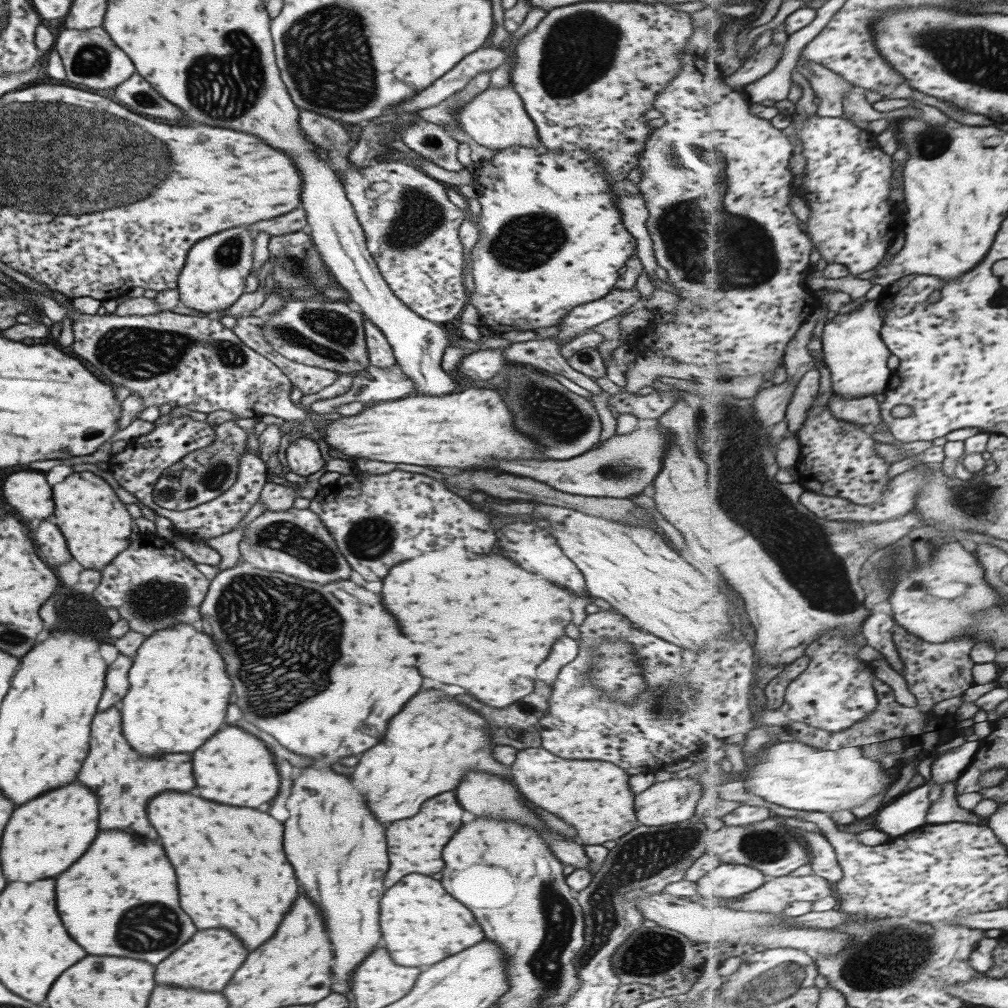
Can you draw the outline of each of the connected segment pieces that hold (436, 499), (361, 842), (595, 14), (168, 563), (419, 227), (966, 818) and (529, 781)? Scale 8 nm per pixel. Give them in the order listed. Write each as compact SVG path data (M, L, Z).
M353 466L349 474L340 475L333 484L321 486L310 499L308 509L320 518L322 526L333 537L351 570L358 572L367 582L383 580L391 564L409 560L411 556L419 556L427 548L451 546L479 554L481 550L493 546L493 540L497 536L487 514L473 510L441 482L420 473L400 469L393 469L385 474L370 474Z
M303 768L297 778L291 780L291 790L285 800L289 818L283 822L283 852L295 870L295 878L301 882L301 890L323 912L327 938L334 948L334 966L330 989L344 995L350 988L352 970L371 952L379 940L377 904L383 894L383 876L389 866L385 852L383 826L369 812L359 790L353 788L351 778L335 774L329 768Z
M587 1L567 6L559 6L548 10L535 28L527 32L526 35L523 35L523 37L518 40L517 44L515 44L515 49L511 51L511 56L515 62L513 62L512 69L510 69L509 72L509 84L511 84L513 90L522 100L527 116L530 116L530 119L535 125L538 140L547 150L561 150L561 148L565 148L567 130L569 130L569 128L577 128L577 130L579 130L579 132L577 132L577 138L579 138L577 146L589 150L599 161L599 164L603 165L604 175L608 180L607 184L615 186L616 183L626 178L632 168L636 167L640 152L644 147L644 142L648 138L657 135L658 131L647 124L648 120L643 117L643 113L653 108L656 94L658 94L660 90L664 90L681 68L679 55L683 55L685 46L688 46L691 52L702 51L708 48L706 41L710 28L710 20L711 14L698 8L691 7L690 10L685 13L681 10L673 9L672 5L661 3Z
M132 534L130 543L109 564L100 571L101 580L92 590L91 595L99 606L116 608L120 619L126 620L131 631L140 632L144 638L155 630L164 629L174 624L185 623L198 625L200 604L208 589L207 578L195 569L192 560L175 550L171 542L156 535Z
M299 110L299 126L311 138L311 142L326 150L334 171L340 172L345 196L363 229L366 249L395 298L425 320L440 325L455 323L463 307L469 303L463 286L464 260L458 235L458 228L464 217L463 211L449 202L439 181L428 177L425 172L411 164L381 160L373 161L372 165L365 168L350 164L346 156L352 141L347 136L348 127L339 121L332 118L327 120L327 116L319 116L315 112Z
M944 784L941 787L940 798L931 804L927 814L929 824L945 824L950 822L967 822L969 824L987 824L988 817L982 817L973 810L959 806L955 798L955 784Z
M539 745L522 747L516 752L514 761L508 767L510 776L525 798L533 804L541 806L551 814L564 820L567 825L575 829L579 840L585 845L601 845L607 840L617 840L635 828L635 814L633 814L633 794L627 786L627 776L622 768L604 760L567 760L557 758Z

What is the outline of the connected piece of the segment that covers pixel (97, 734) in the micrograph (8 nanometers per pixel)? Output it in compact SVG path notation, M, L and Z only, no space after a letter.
M119 653L107 666L104 676L104 689L96 706L96 713L90 724L89 746L76 779L82 785L91 788L99 796L99 830L123 830L135 834L147 834L143 838L155 840L157 834L145 818L147 801L165 790L187 792L195 786L191 774L191 756L189 754L162 754L146 757L136 753L123 736L119 700L125 696L129 681L127 672L132 657Z

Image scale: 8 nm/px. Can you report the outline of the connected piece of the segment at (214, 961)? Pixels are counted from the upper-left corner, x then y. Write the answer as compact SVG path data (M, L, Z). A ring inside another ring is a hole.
M213 928L213 930L197 930L187 944L171 952L161 964L155 966L155 982L157 984L169 984L169 986L181 986L186 989L201 989L202 991L219 992L225 987L231 978L243 964L247 956L247 950L243 944L225 928Z

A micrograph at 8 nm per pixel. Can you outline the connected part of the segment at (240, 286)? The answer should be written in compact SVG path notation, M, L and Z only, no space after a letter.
M241 225L226 228L192 244L185 256L185 264L177 275L179 305L197 312L216 312L219 315L231 306L243 293L246 276L252 270L253 239L247 226Z

